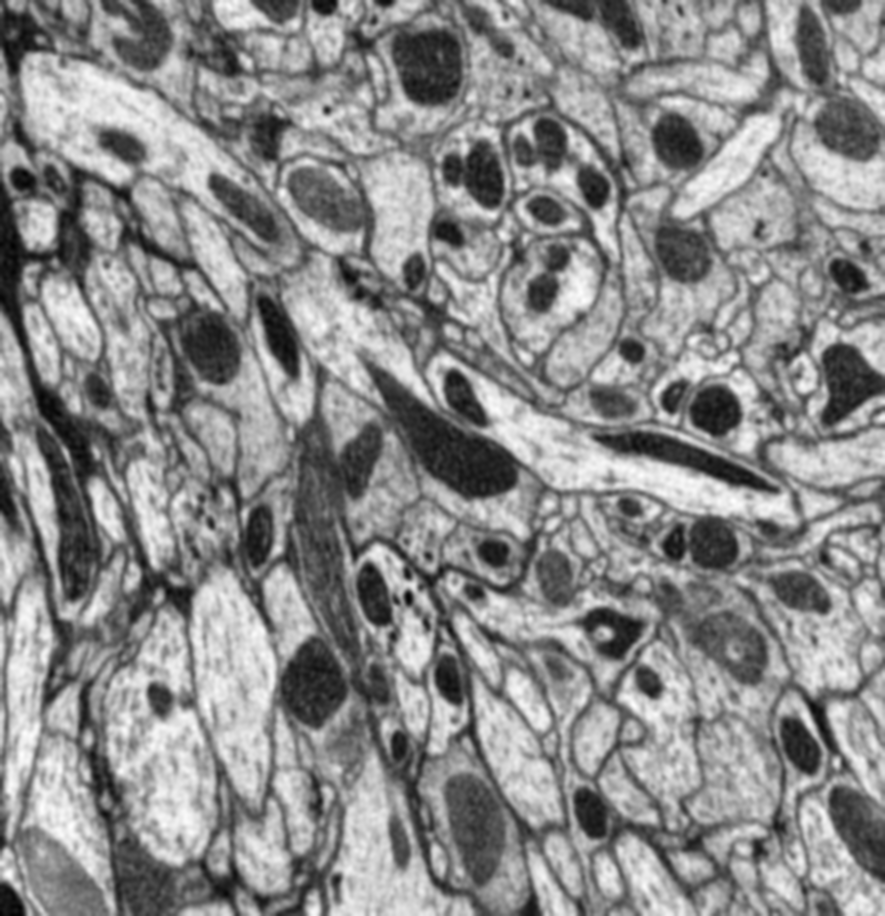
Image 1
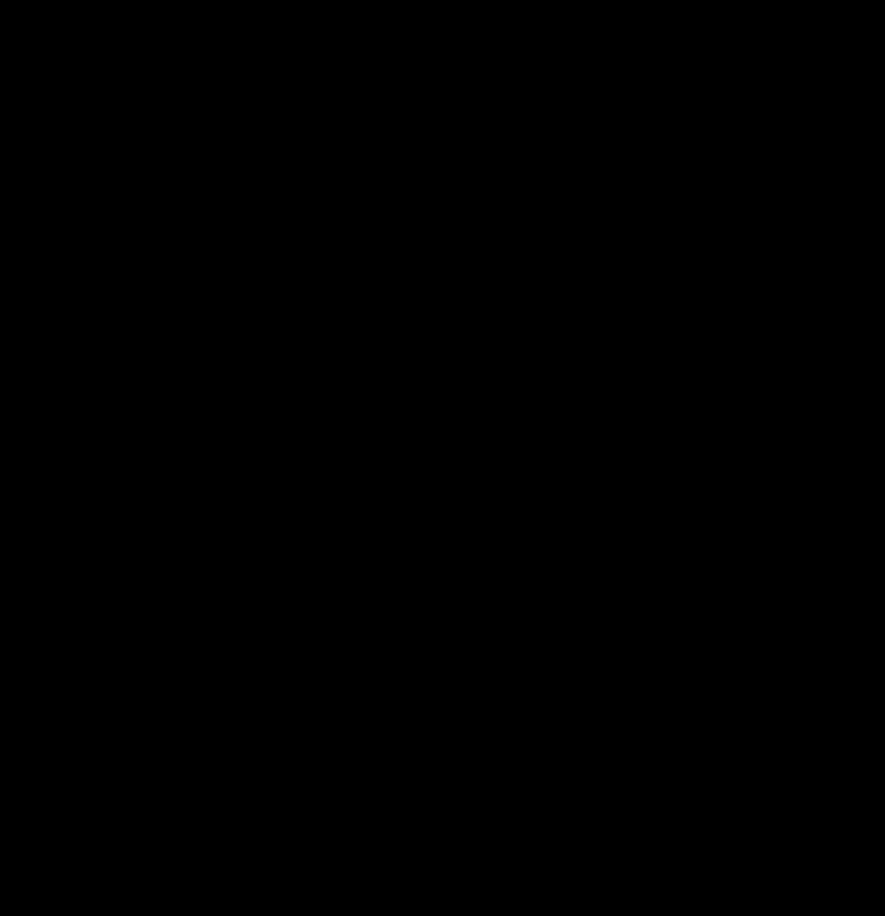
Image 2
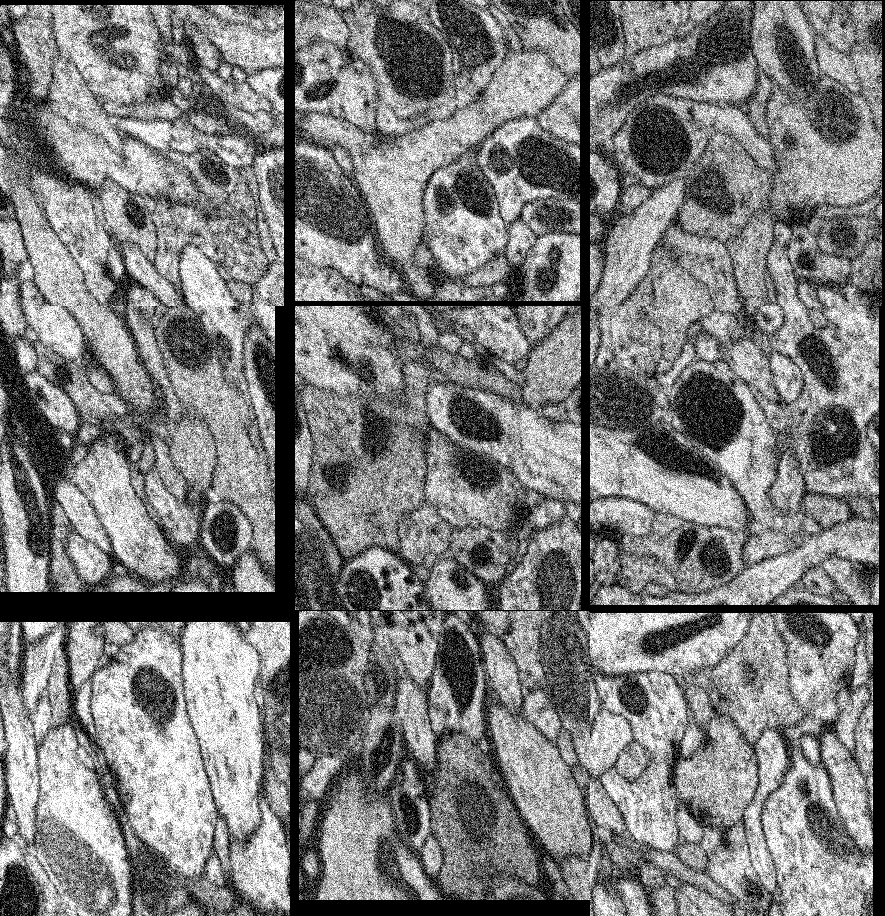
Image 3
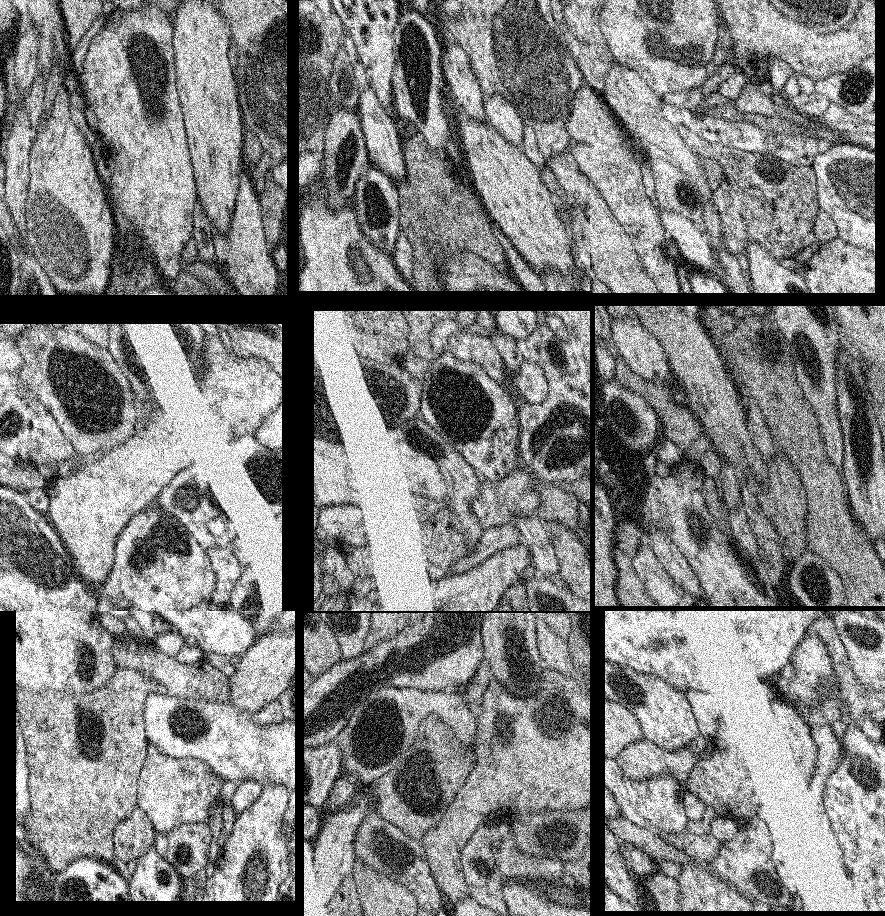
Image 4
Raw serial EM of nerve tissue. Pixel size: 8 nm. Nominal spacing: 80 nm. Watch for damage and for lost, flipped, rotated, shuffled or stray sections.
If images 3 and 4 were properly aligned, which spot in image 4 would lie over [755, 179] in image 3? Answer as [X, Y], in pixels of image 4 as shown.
[463, 774]

